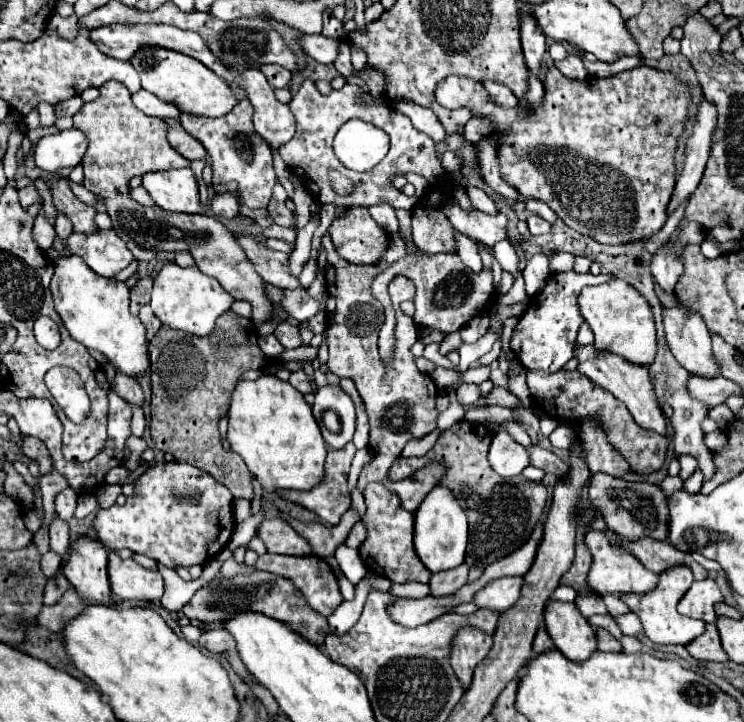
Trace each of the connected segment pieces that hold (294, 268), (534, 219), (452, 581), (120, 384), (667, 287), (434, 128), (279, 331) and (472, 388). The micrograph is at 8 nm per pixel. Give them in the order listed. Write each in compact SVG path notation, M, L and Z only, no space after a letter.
M310 218L310 222L304 226L304 230L298 230L298 238L296 238L296 248L290 254L290 272L294 276L300 274L302 266L308 262L310 258L310 244L312 244L312 236L316 232L316 228L320 226L320 218Z
M530 214L530 216L526 218L526 222L528 222L528 230L530 230L532 236L538 236L538 234L546 234L546 232L550 232L550 224L548 224L544 218L536 216L536 214Z
M462 564L454 570L444 570L444 572L436 572L432 574L428 586L430 586L430 596L440 598L440 596L450 596L454 592L458 592L468 578L468 566Z
M116 374L116 378L114 378L114 390L126 402L134 402L134 404L142 404L144 402L144 394L142 394L142 388L140 388L140 384L138 384L136 378L126 378L126 374Z
M666 244L662 248L658 248L658 252L652 258L652 276L656 278L656 284L664 290L664 292L674 292L674 284L678 282L680 274L682 274L682 262L678 260L678 256L682 254L684 246L678 246L674 250L670 250Z
M402 100L392 102L392 106L394 106L394 110L402 112L404 116L408 116L412 120L412 126L416 130L428 134L434 142L440 142L440 140L446 138L446 132L444 132L442 124L438 122L438 118L434 116L432 110L426 110L422 106L414 106L412 102L402 102Z
M288 320L278 322L278 326L276 326L276 330L274 330L274 336L280 340L280 344L282 344L284 348L296 348L296 346L300 346L298 328L292 326Z
M460 384L456 390L456 398L460 404L474 404L480 398L480 386L478 384Z

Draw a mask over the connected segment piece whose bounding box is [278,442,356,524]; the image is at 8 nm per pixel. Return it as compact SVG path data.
M348 442L342 450L328 450L326 472L320 486L314 486L314 490L278 490L278 496L316 512L328 524L338 524L340 516L350 508L346 478L354 454L354 442Z

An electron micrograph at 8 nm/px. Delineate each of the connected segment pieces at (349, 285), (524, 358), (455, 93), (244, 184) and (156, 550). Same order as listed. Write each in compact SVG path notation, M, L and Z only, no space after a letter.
M324 232L322 236L322 248L326 250L326 292L328 292L328 338L330 338L330 358L328 368L336 376L348 376L354 380L368 412L370 420L370 452L372 458L368 464L364 464L360 478L358 478L358 490L364 492L370 482L380 482L388 490L396 492L400 498L400 506L408 512L416 512L428 490L446 474L446 466L442 462L430 462L424 468L416 470L412 476L390 482L388 480L388 468L394 462L394 458L400 456L404 444L410 438L420 438L436 428L436 394L438 388L434 380L428 374L422 374L416 368L414 356L410 352L412 344L418 340L416 326L412 322L412 316L404 314L400 304L406 300L414 300L414 284L412 280L398 276L390 284L390 296L396 310L396 350L394 350L394 362L390 366L384 366L378 356L378 332L384 324L384 308L382 304L370 294L370 282L386 270L394 260L404 258L404 242L398 234L390 236L390 246L386 256L372 266L356 266L342 258L338 258L338 252L334 250L330 242L330 232Z
M574 270L570 272L556 272L548 278L542 292L538 292L530 304L528 312L518 320L512 336L510 336L510 348L516 354L518 362L526 370L544 370L544 372L558 372L572 356L574 356L574 340L576 332L582 324L582 314L578 314L578 294L584 286L594 286L612 280L612 274L578 274Z
M552 66L542 82L546 88L544 108L526 116L518 116L518 108L508 110L496 106L490 102L482 84L460 76L442 80L436 86L436 100L446 108L466 104L474 116L492 118L504 136L498 152L502 178L522 196L546 202L572 230L602 244L626 244L656 234L666 222L666 206L676 182L674 154L684 126L690 120L690 84L674 72L650 66L632 68L610 78L588 76L578 82L562 76Z
M242 98L230 114L220 118L208 118L208 116L196 116L196 114L184 114L182 112L182 126L188 130L190 136L202 142L210 156L212 164L212 184L226 184L230 180L238 182L238 206L256 210L256 208L268 208L272 188L276 184L276 174L272 168L272 152L270 146L266 146L264 138L258 138L258 132L252 126L252 112L250 100Z
M164 462L140 476L136 494L130 496L124 506L114 504L100 508L94 518L94 528L108 550L130 548L172 570L176 566L204 564L216 556L232 536L232 500L230 490L216 478L210 478L210 474L182 462Z

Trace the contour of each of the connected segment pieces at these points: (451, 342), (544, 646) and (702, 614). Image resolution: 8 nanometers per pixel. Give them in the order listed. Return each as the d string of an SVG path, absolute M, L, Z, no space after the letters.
M456 330L456 332L452 332L452 334L448 334L448 336L444 338L444 342L440 344L440 352L442 352L442 354L448 354L450 350L458 350L460 344L462 344L462 338L460 338L460 332Z
M540 626L538 628L538 634L536 634L536 638L533 641L534 654L540 654L540 652L546 652L546 650L552 650L552 648L554 648L554 644L552 644L546 628Z
M706 578L700 582L692 582L690 590L680 598L678 612L690 618L698 618L704 622L716 622L714 604L722 602L722 594L714 580Z

